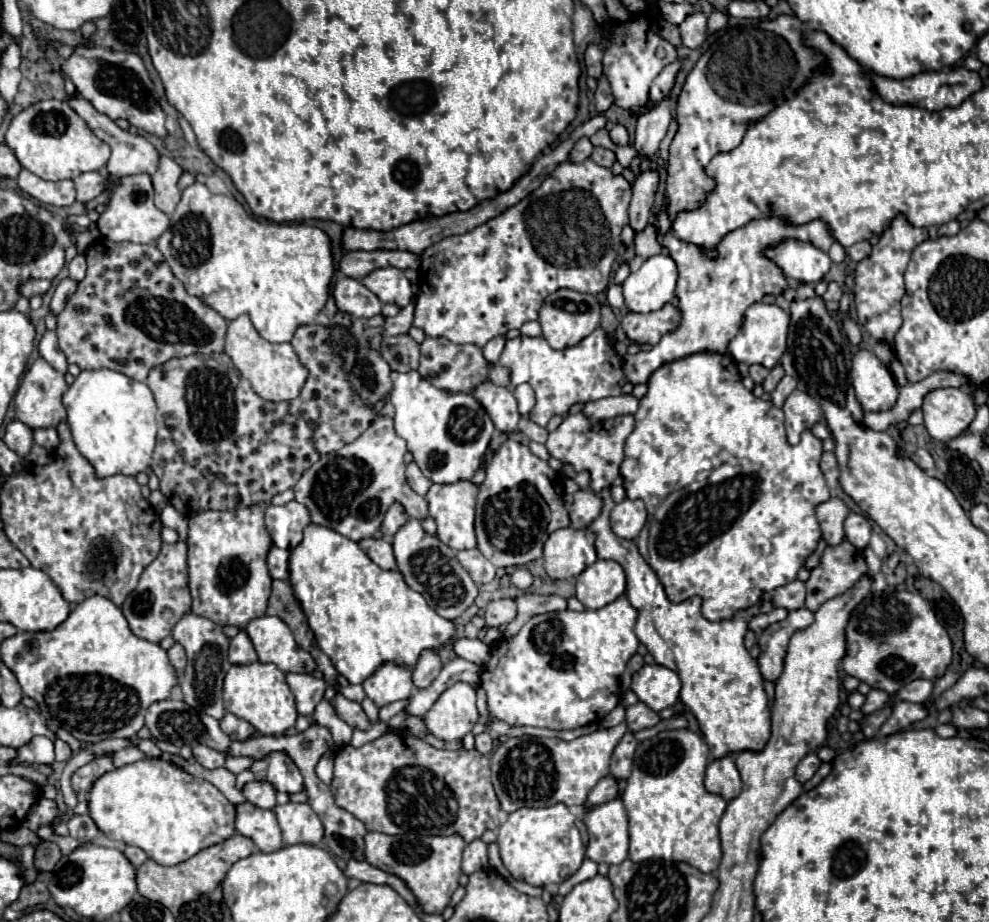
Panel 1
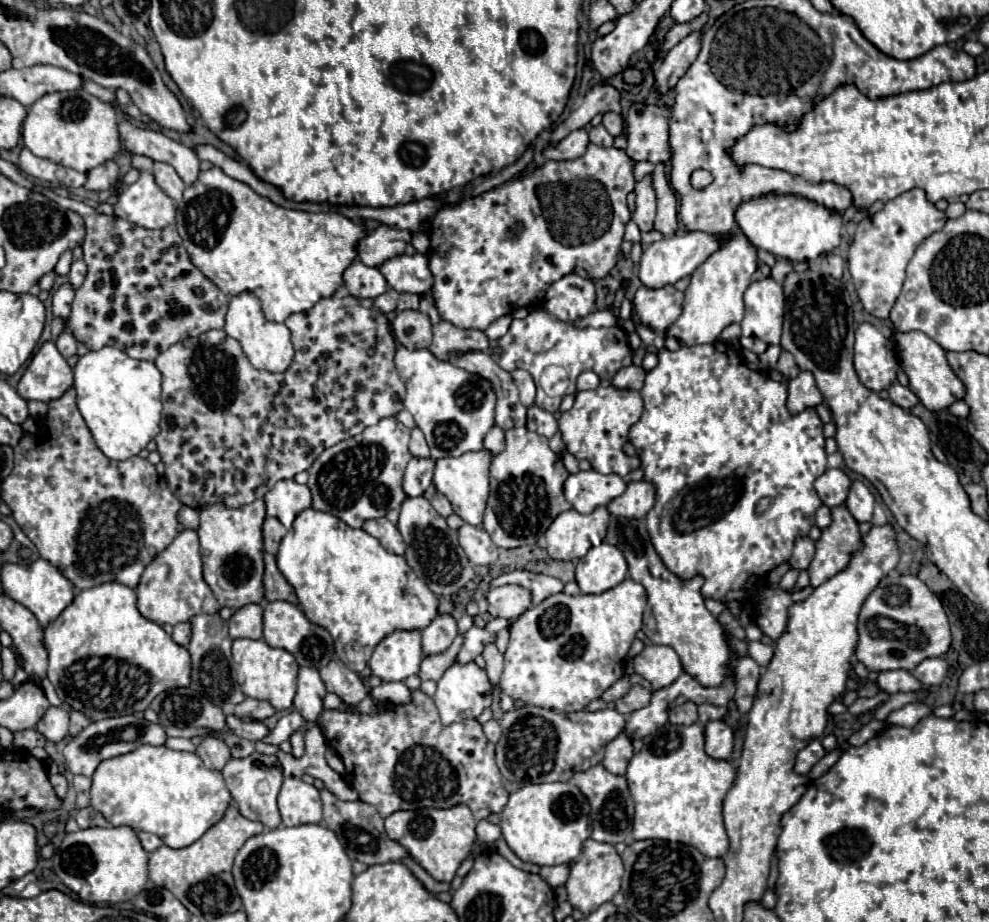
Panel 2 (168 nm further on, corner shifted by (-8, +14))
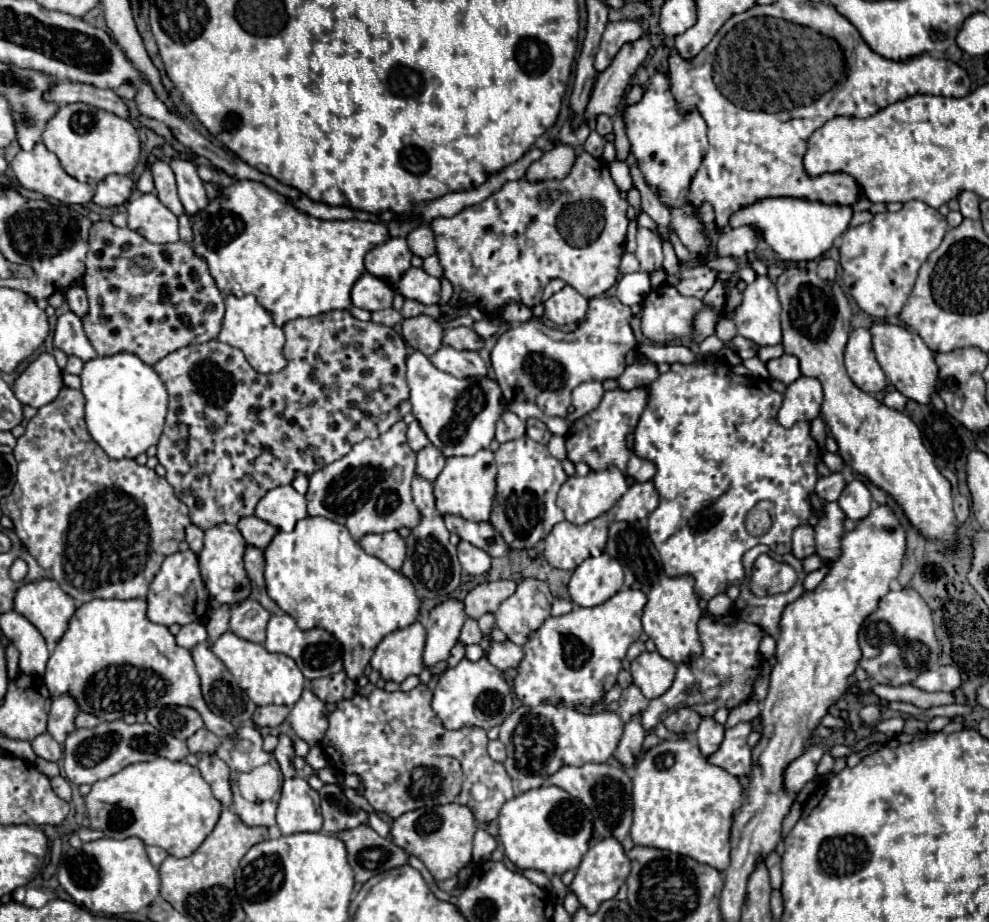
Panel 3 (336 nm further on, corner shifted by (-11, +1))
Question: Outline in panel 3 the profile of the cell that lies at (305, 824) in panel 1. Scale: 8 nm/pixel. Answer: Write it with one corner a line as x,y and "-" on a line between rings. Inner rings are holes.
302,777
284,779
282,797
276,811
276,823
282,835
300,831
320,831
320,795

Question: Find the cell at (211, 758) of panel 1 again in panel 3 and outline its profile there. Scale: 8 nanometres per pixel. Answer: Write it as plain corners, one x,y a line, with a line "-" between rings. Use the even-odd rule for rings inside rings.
202,755
198,761
198,769
204,777
204,781
212,787
214,797
224,805
232,805
232,791
230,791
230,769
222,759

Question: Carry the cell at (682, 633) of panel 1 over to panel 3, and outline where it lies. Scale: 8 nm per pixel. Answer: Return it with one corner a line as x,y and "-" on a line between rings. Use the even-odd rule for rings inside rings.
610,523
606,553
620,561
620,565
624,567
624,587
640,589
648,597
644,605
642,625
646,635
654,641
656,651
674,663
682,663
692,655
700,655
702,647
696,625
702,611
698,607
698,597
694,593
694,579
688,575
668,577
662,571
662,561
658,557
656,547
650,541
646,523

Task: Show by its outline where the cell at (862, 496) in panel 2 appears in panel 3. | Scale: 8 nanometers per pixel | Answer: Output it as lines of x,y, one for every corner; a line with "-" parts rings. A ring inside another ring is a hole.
858,479
846,483
844,493
840,493
838,505
844,511
844,515
850,517
852,521
864,519
872,509
872,497
870,497
868,487

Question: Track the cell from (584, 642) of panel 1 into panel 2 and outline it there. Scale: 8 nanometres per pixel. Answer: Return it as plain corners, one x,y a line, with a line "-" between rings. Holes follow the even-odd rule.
631,578
603,594
569,596
565,592
545,598
539,606
527,610
515,624
511,624
511,638
505,652
505,668
501,674
501,688
513,700
523,700
533,706
553,708
559,712
579,712
611,688
623,676
623,660
643,624
643,610
647,604
645,588

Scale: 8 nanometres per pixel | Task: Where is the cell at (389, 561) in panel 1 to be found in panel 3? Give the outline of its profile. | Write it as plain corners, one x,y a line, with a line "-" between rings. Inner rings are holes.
396,531
382,533
382,535
366,535
360,541
360,547
368,555
382,559
386,565
390,565
396,571
400,571
406,557
406,541

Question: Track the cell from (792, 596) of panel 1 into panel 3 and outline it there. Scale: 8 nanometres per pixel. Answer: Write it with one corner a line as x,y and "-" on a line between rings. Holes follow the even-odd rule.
798,525
792,535
792,553
800,559
806,555
814,553
814,527
808,525

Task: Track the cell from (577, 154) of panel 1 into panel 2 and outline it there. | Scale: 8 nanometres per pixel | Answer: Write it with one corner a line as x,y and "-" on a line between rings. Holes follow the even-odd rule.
585,128
571,132
565,140
561,140
555,146
547,146
543,156
547,160
573,160
585,154
585,148
589,146
589,134

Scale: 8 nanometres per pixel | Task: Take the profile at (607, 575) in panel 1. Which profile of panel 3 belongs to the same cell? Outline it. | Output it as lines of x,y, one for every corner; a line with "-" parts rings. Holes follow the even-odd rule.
602,553
598,557
588,557
574,569
568,593
580,607
594,607
616,595
622,589
622,583
622,565
608,557
608,553

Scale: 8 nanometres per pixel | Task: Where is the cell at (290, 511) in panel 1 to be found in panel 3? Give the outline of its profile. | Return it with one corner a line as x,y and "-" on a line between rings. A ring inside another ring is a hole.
280,485
276,489
270,489
258,501
254,515
282,531
292,531
296,521
308,515
306,499
292,485

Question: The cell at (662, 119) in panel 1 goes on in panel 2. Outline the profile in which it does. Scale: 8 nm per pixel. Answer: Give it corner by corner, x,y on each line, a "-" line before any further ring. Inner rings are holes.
699,32
683,38
675,48
669,50
669,54
665,56
661,68
655,74
659,96
663,96
663,94
667,94
669,90
675,88
677,80
681,80
681,76
689,70
691,62
697,58
699,50
701,50

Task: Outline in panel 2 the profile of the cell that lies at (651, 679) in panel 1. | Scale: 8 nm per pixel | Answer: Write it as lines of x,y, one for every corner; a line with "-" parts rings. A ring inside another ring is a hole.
645,646
641,654
635,656
635,672
643,676
647,682
651,682
653,690
661,690
673,680
677,680
683,674
681,660
677,652
669,646

